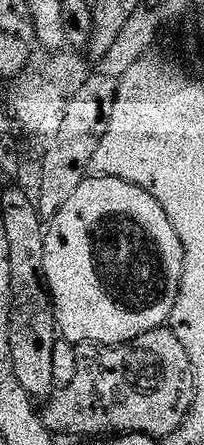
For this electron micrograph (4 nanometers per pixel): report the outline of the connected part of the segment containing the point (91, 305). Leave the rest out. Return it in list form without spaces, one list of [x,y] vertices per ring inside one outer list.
[[[87,176],[83,183],[77,188],[61,210],[57,212],[54,219],[49,222],[43,235],[45,240],[45,260],[43,261],[43,277],[51,291],[51,300],[55,307],[55,325],[58,333],[72,344],[95,342],[99,346],[120,346],[123,342],[131,342],[137,336],[141,336],[150,330],[157,330],[168,325],[173,304],[177,300],[177,292],[181,288],[181,276],[185,268],[185,252],[181,248],[181,240],[169,220],[165,216],[165,208],[149,196],[141,188],[129,184],[125,180],[116,178],[104,178],[102,176]]]

